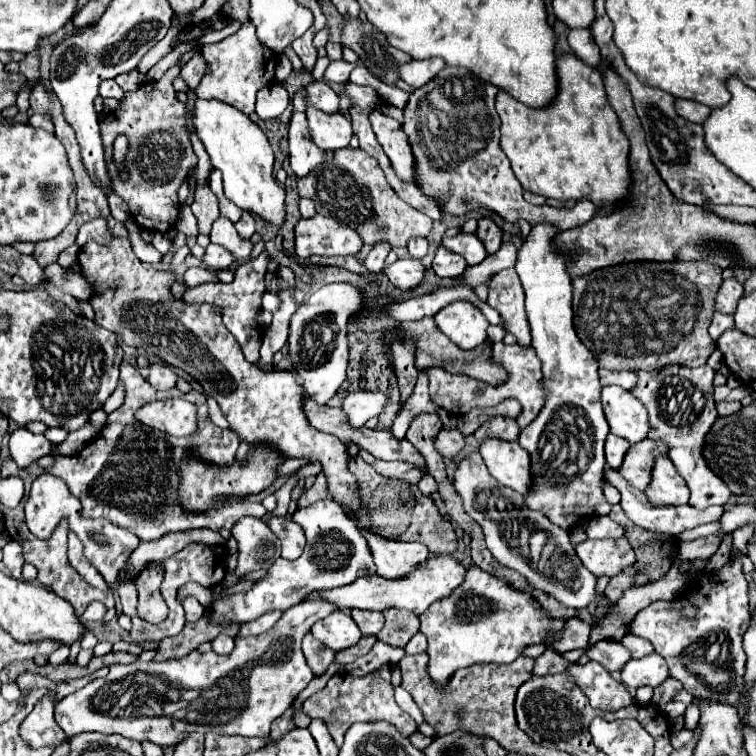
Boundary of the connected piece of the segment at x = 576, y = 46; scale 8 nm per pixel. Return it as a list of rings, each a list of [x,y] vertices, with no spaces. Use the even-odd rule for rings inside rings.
[[[571,29],[571,33],[569,33],[569,45],[575,51],[575,55],[581,57],[587,65],[597,67],[597,63],[601,63],[599,47],[595,45],[589,29]]]

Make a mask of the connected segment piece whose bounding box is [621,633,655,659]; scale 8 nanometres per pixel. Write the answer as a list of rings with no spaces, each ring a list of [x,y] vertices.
[[[627,633],[627,635],[621,639],[621,643],[631,651],[633,659],[641,659],[641,657],[645,657],[645,655],[649,655],[649,653],[655,651],[653,645],[647,643],[647,639],[637,637],[637,635],[631,635],[631,633]]]

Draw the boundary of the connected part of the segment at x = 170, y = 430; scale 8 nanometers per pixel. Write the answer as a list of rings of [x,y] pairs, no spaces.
[[[182,398],[151,401],[137,409],[135,419],[173,437],[187,437],[197,431],[197,409]]]

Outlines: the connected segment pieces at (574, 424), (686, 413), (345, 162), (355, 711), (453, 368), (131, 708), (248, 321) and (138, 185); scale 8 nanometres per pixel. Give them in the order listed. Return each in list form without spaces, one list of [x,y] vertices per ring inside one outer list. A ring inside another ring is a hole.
[[[545,223],[539,227],[531,227],[531,233],[527,241],[521,245],[517,253],[517,275],[525,289],[525,311],[531,327],[531,345],[537,353],[537,357],[543,363],[543,377],[545,377],[545,389],[547,389],[547,401],[541,413],[533,423],[529,423],[521,435],[519,443],[529,451],[531,455],[531,469],[535,487],[531,489],[531,495],[525,497],[527,505],[535,511],[543,511],[551,519],[551,523],[559,525],[565,531],[571,531],[573,527],[581,525],[585,519],[609,515],[611,505],[607,503],[603,495],[603,481],[601,473],[605,469],[605,453],[603,445],[609,435],[609,425],[605,419],[605,413],[601,409],[601,383],[597,375],[597,361],[591,355],[591,351],[579,341],[573,329],[573,309],[571,309],[571,277],[567,275],[567,267],[555,251],[551,251],[551,239],[555,239],[559,231],[553,227],[547,227]]]
[[[667,365],[659,371],[639,371],[639,381],[631,389],[631,395],[637,397],[645,409],[649,411],[649,423],[651,439],[661,439],[669,443],[669,459],[677,467],[679,475],[685,479],[687,487],[691,489],[691,499],[689,505],[695,509],[707,509],[709,505],[727,505],[731,491],[721,479],[711,473],[707,467],[701,449],[703,449],[703,439],[707,431],[711,429],[711,423],[719,417],[715,411],[715,401],[713,401],[713,375],[715,371],[711,367],[699,367],[699,369],[689,369],[689,367],[675,367]]]
[[[347,147],[335,151],[333,161],[317,167],[307,177],[299,177],[297,187],[301,197],[315,201],[317,213],[333,217],[337,223],[355,229],[369,245],[387,239],[391,247],[405,247],[409,237],[427,237],[431,231],[431,219],[411,209],[395,195],[395,191],[385,181],[377,159],[367,155],[363,149]],[[381,225],[385,227],[385,233],[377,233]]]
[[[381,665],[377,671],[365,675],[365,677],[351,677],[351,675],[333,675],[329,683],[311,695],[303,703],[303,711],[311,719],[325,721],[333,741],[337,745],[343,745],[343,735],[351,723],[357,721],[389,721],[393,723],[403,737],[409,737],[417,731],[417,723],[395,703],[393,699],[393,685],[391,685],[391,665]]]
[[[423,317],[419,321],[409,321],[409,329],[417,341],[417,369],[441,367],[449,373],[467,375],[467,377],[473,377],[473,379],[489,383],[489,385],[499,385],[499,383],[505,383],[509,379],[507,371],[499,363],[491,361],[491,343],[483,343],[471,351],[463,351],[463,349],[455,347],[455,343],[451,343],[447,339],[447,335],[443,335],[439,331],[439,327],[435,325],[435,321],[431,317]]]
[[[307,599],[307,601],[303,601],[303,603],[299,603],[299,605],[295,605],[295,607],[291,607],[291,609],[287,609],[285,613],[283,613],[283,617],[275,623],[275,627],[271,629],[271,631],[267,631],[267,633],[263,633],[263,635],[253,635],[253,637],[235,637],[235,649],[229,653],[229,655],[225,655],[225,657],[221,657],[221,655],[217,655],[217,653],[213,653],[213,651],[207,651],[207,653],[199,653],[199,651],[191,651],[191,653],[187,653],[183,659],[165,659],[165,661],[137,661],[137,663],[131,663],[131,665],[111,665],[109,667],[109,675],[107,677],[101,677],[101,679],[95,679],[95,681],[91,681],[89,685],[85,685],[83,689],[79,689],[79,691],[75,691],[75,693],[71,693],[71,695],[67,695],[63,701],[59,701],[57,705],[55,705],[55,721],[57,721],[57,725],[65,731],[65,735],[67,737],[75,737],[75,735],[79,735],[79,733],[85,733],[85,731],[95,731],[95,733],[105,733],[105,735],[109,735],[109,733],[119,733],[119,735],[123,735],[123,737],[127,737],[127,739],[135,739],[135,741],[151,741],[151,743],[155,743],[155,745],[161,745],[161,747],[167,747],[167,745],[177,745],[177,743],[181,743],[189,733],[235,733],[235,735],[243,735],[243,737],[269,737],[269,727],[271,727],[271,723],[279,717],[279,715],[283,715],[283,711],[287,711],[289,707],[291,707],[291,703],[293,703],[293,699],[309,685],[309,681],[313,679],[313,671],[309,669],[309,665],[307,665],[307,661],[305,661],[305,655],[303,655],[303,651],[301,651],[301,639],[303,639],[303,635],[311,629],[311,625],[315,623],[315,621],[319,621],[319,619],[323,619],[323,617],[327,617],[331,611],[335,611],[337,609],[337,605],[333,605],[331,601],[327,601],[327,599]]]
[[[263,251],[257,259],[253,261],[243,261],[237,271],[235,271],[235,279],[231,283],[203,283],[197,287],[189,287],[183,293],[183,301],[185,303],[211,303],[221,307],[223,313],[223,323],[225,327],[235,335],[235,339],[239,341],[245,359],[249,363],[257,363],[259,361],[259,347],[263,341],[263,329],[257,323],[257,313],[261,311],[261,297],[267,291],[265,289],[265,275],[267,275],[267,263],[269,263],[269,253]]]
[[[177,59],[159,81],[147,81],[143,83],[137,91],[127,93],[125,99],[119,103],[117,111],[109,113],[103,121],[101,121],[101,137],[103,137],[103,145],[105,145],[105,155],[107,155],[107,163],[113,165],[113,171],[109,171],[111,179],[113,179],[113,191],[129,205],[129,213],[133,217],[133,221],[145,229],[145,231],[159,231],[159,233],[167,233],[177,217],[179,217],[179,199],[177,199],[177,191],[181,187],[181,183],[185,181],[185,177],[189,175],[191,169],[197,167],[197,155],[191,147],[191,139],[189,139],[189,129],[187,129],[187,107],[185,103],[181,103],[177,99],[177,91],[173,89],[173,79],[179,75],[181,71],[181,59]],[[117,135],[125,135],[129,141],[127,147],[127,155],[125,155],[125,167],[129,169],[129,179],[123,181],[119,177],[119,169],[113,161],[113,141]]]

